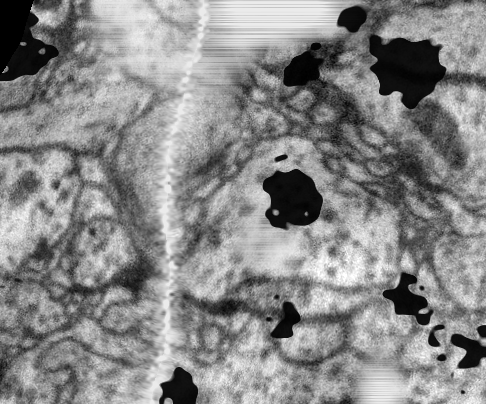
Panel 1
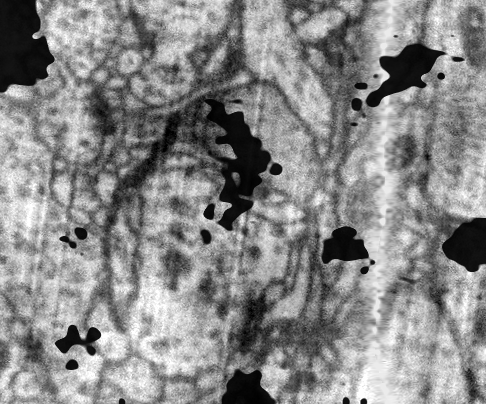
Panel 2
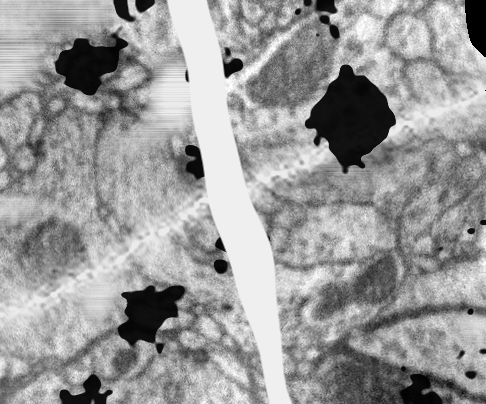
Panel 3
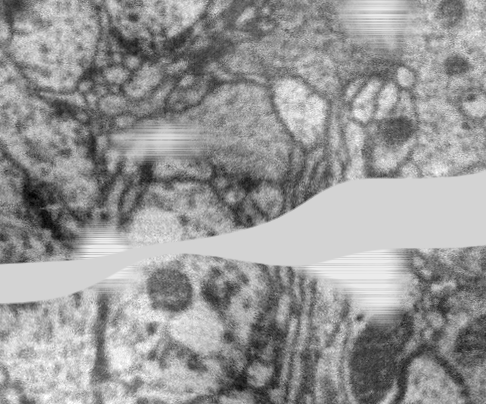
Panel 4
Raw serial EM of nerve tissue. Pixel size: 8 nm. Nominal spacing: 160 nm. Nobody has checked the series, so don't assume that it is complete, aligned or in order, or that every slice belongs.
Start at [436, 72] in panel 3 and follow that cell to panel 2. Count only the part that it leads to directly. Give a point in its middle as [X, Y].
[142, 383]

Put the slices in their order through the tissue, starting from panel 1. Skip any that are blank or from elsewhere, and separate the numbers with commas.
1, 2, 4, 3

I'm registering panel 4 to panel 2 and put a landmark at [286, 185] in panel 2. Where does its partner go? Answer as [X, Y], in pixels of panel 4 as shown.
[268, 170]

